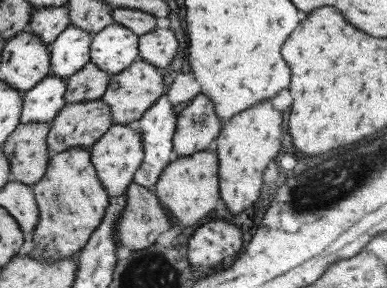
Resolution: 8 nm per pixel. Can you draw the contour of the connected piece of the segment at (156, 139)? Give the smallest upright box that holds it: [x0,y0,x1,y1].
[134,95,178,189]

